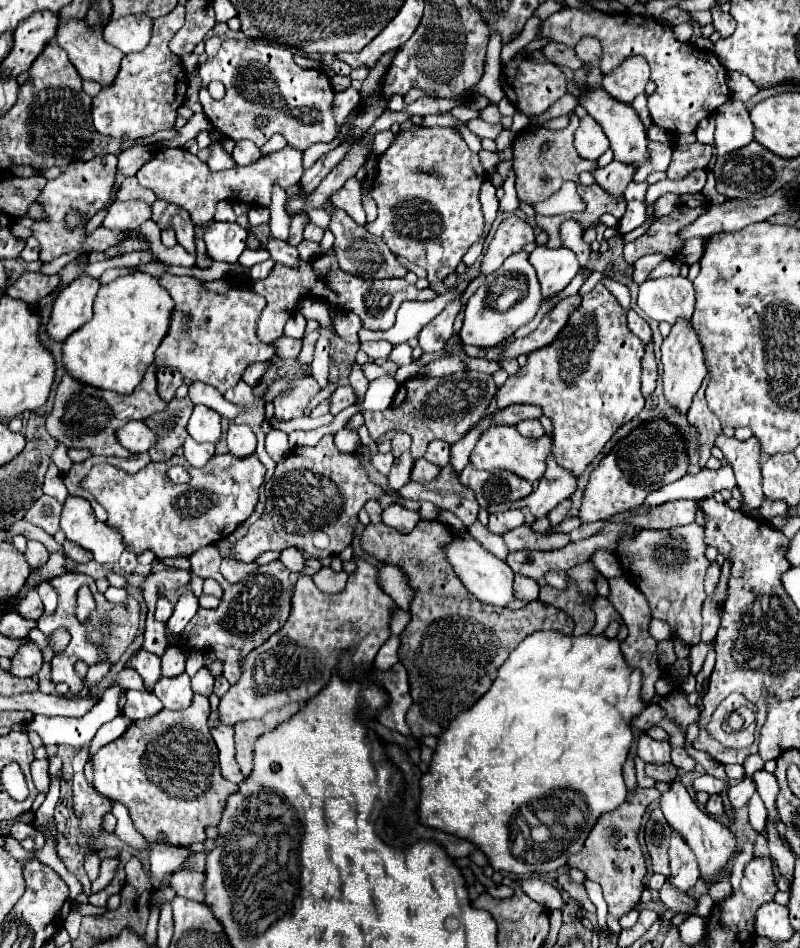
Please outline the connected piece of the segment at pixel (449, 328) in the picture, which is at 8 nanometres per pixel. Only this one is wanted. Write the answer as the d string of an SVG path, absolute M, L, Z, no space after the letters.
M457 298L451 302L439 316L435 316L421 332L419 332L419 346L425 354L429 352L441 352L447 340L453 334L453 320L461 308L461 300Z

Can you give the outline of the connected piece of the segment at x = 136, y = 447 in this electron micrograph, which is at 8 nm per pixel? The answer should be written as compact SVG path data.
M131 420L129 424L125 424L125 428L121 428L119 432L119 438L121 444L125 444L125 448L129 448L131 452L147 452L157 444L157 434L141 420Z

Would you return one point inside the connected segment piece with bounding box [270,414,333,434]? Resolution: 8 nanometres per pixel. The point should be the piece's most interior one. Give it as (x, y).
(305, 422)

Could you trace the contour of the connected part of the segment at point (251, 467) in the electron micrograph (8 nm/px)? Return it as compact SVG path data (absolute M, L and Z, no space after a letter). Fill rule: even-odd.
M215 454L203 468L191 466L183 456L173 456L167 462L151 462L135 474L127 474L109 464L99 464L83 480L83 488L87 488L93 498L107 510L107 524L121 532L125 548L129 552L139 556L145 550L151 550L157 558L175 558L191 556L199 548L227 538L241 522L245 522L253 514L253 508L257 504L257 490L263 484L263 476L265 468L257 456L249 456L249 460L237 460L231 454ZM175 464L181 464L191 472L189 484L173 484L169 480L167 470Z

